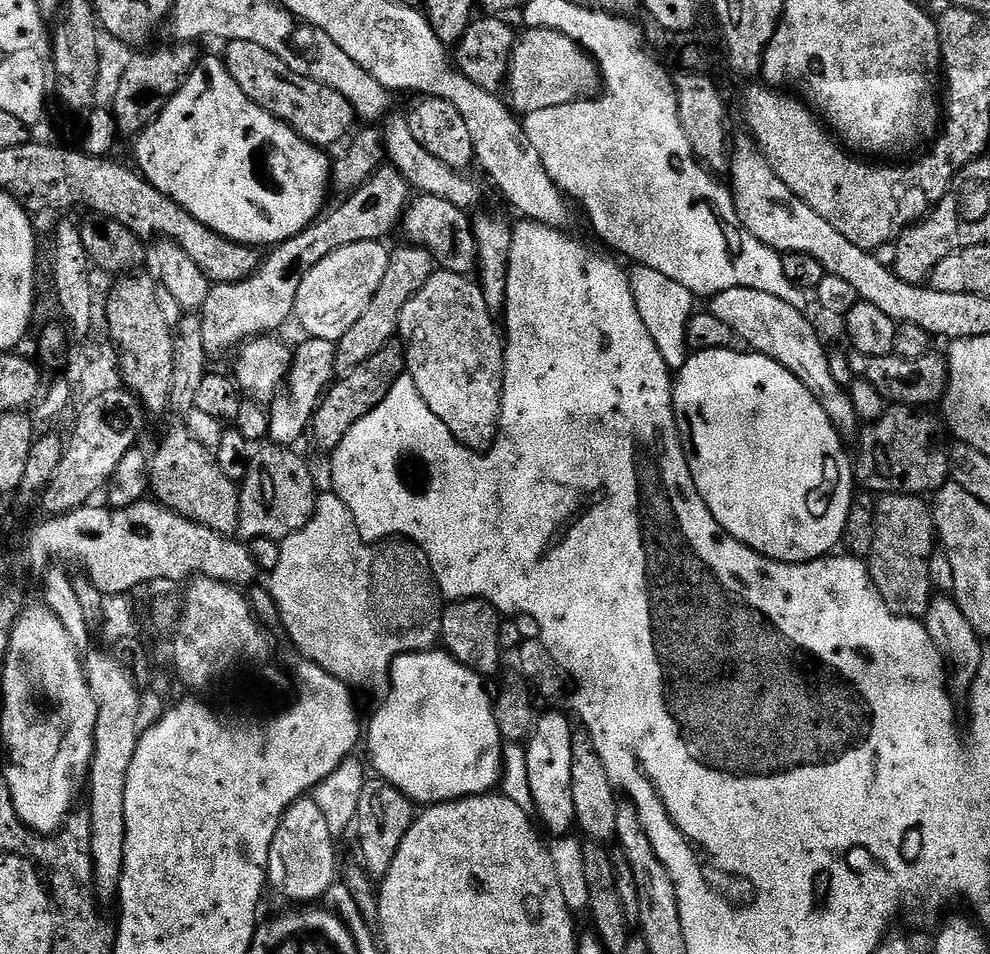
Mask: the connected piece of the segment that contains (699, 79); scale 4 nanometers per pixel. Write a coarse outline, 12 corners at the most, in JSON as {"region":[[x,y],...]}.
{"region":[[711,75],[673,77],[692,155],[713,173],[730,164],[728,108]]}

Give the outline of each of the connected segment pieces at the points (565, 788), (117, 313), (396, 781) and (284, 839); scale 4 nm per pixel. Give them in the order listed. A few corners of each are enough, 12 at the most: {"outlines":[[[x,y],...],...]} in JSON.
{"outlines":[[[537,715],[524,748],[534,816],[576,822],[573,721]],[[128,274],[103,305],[123,387],[169,407],[174,328],[155,279]],[[399,656],[366,728],[375,775],[420,806],[491,793],[485,677]],[[315,799],[284,813],[266,884],[320,900],[337,883],[336,848]]]}

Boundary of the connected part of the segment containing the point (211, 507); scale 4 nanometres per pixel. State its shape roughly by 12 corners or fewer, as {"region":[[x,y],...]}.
{"region":[[176,428],[151,453],[150,492],[231,537],[238,488]]}

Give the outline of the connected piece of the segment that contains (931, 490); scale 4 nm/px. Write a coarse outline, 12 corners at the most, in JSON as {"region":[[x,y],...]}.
{"region":[[892,406],[860,436],[872,494],[923,497],[950,480],[941,421]]}

